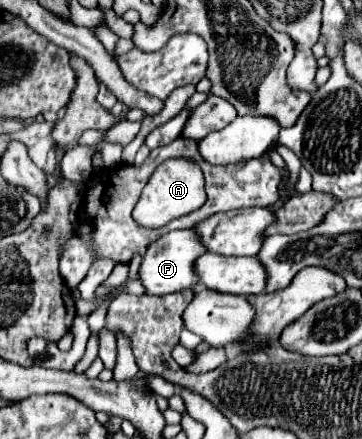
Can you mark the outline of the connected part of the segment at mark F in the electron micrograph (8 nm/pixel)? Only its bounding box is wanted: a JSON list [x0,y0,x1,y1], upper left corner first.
[139,229,207,295]

